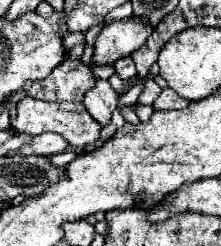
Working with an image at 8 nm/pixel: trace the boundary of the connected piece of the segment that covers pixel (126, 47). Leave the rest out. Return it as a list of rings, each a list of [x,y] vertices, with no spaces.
[[[125,18],[125,20],[115,20],[103,26],[99,36],[95,38],[93,44],[93,58],[91,64],[97,66],[109,66],[115,64],[119,58],[131,56],[137,48],[141,48],[153,28],[143,20],[143,18]]]

